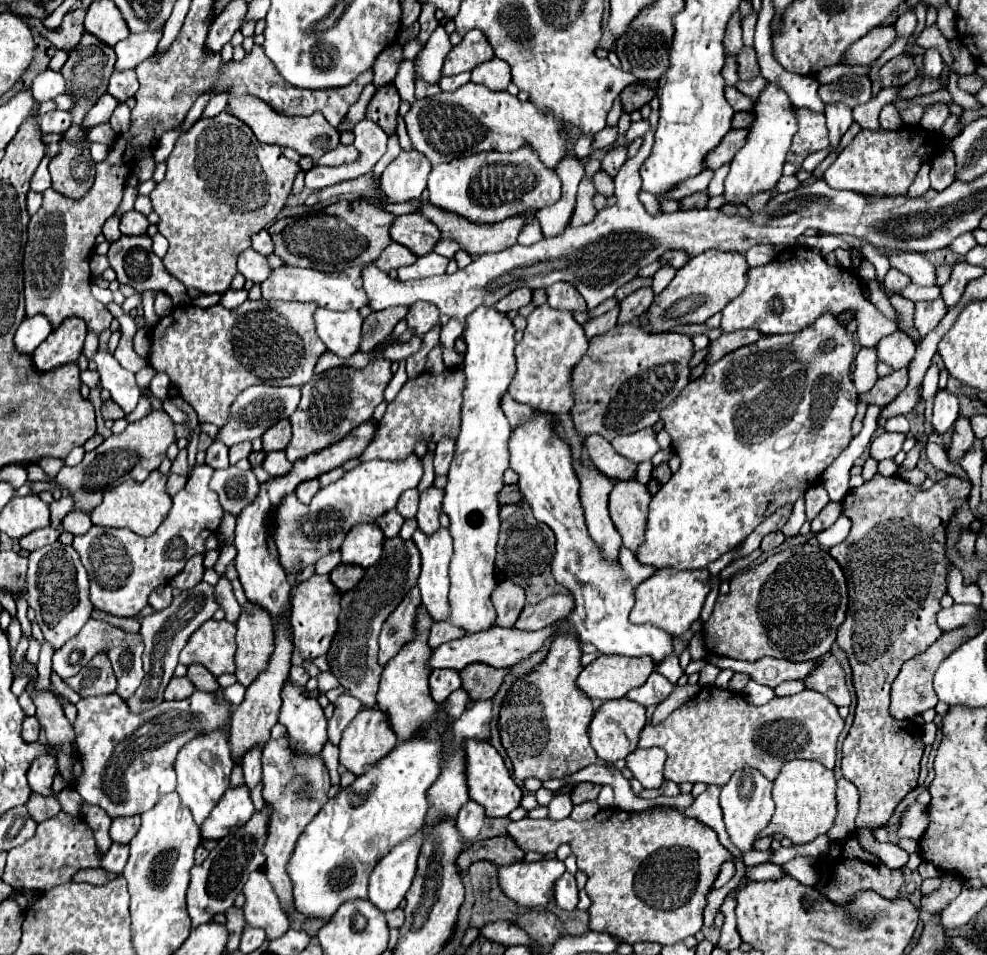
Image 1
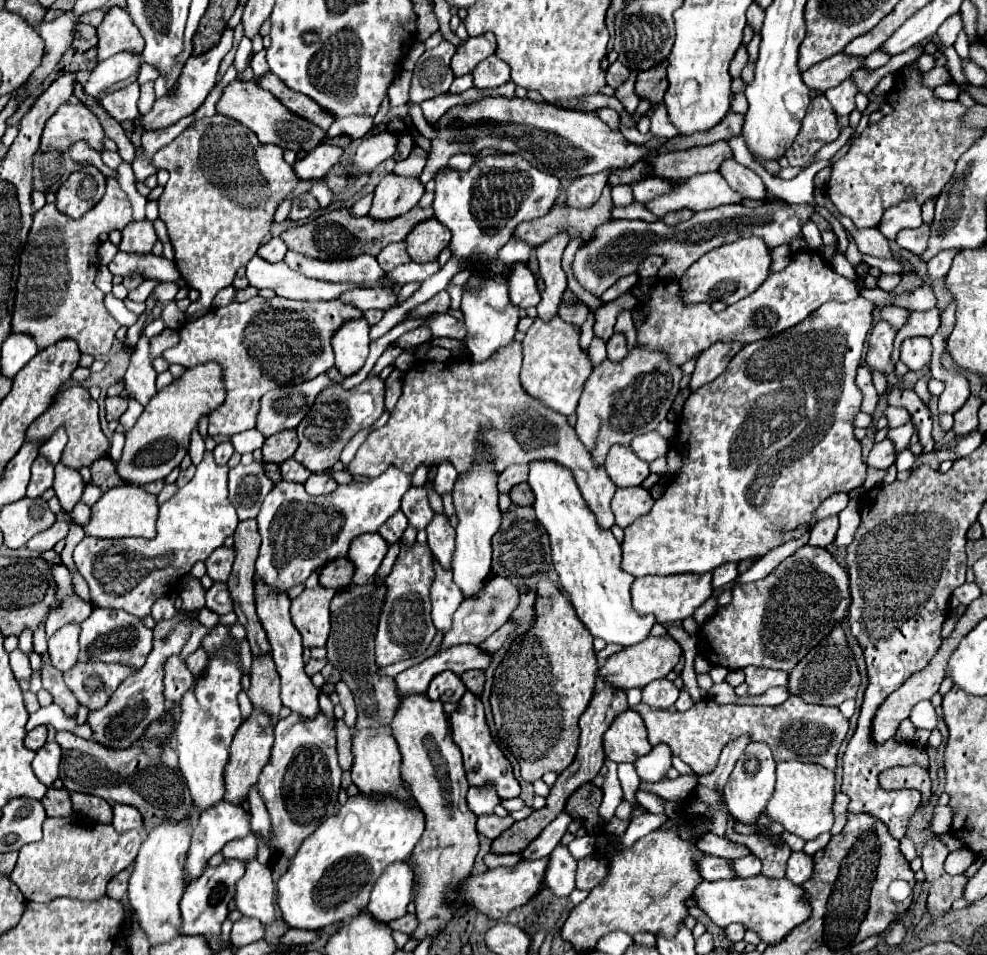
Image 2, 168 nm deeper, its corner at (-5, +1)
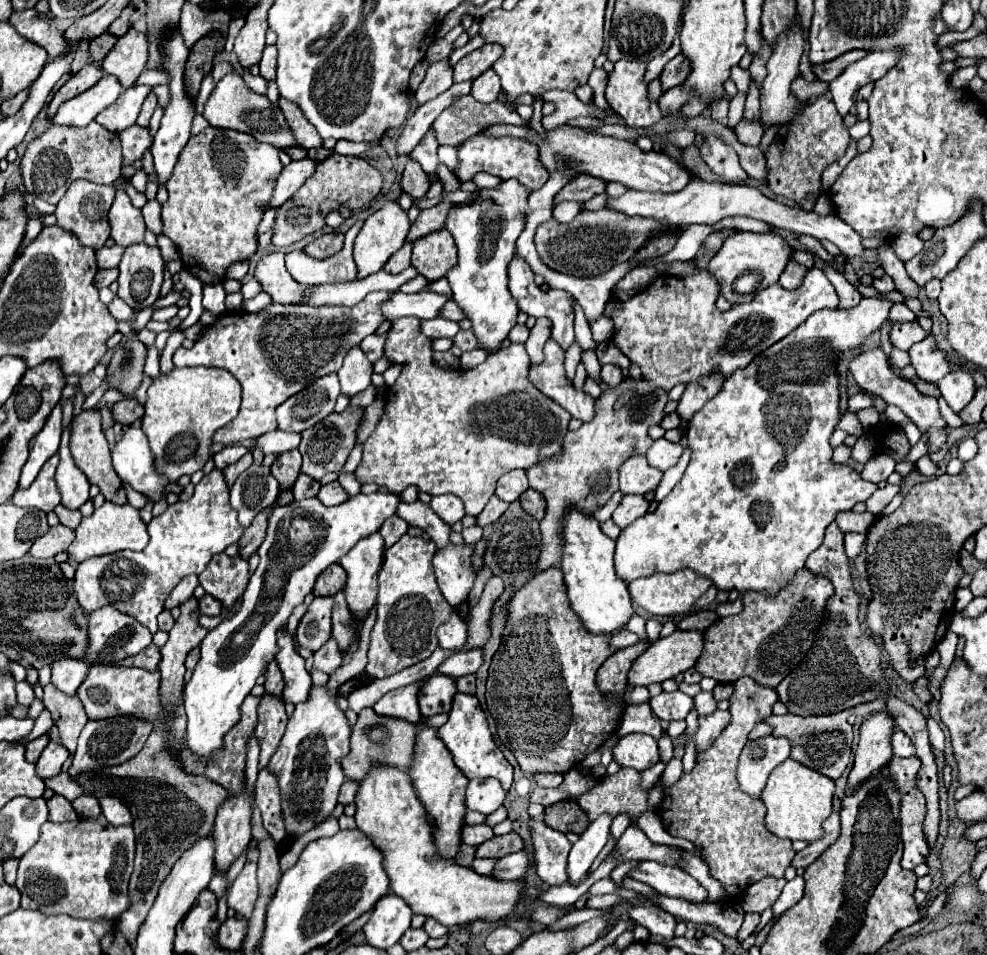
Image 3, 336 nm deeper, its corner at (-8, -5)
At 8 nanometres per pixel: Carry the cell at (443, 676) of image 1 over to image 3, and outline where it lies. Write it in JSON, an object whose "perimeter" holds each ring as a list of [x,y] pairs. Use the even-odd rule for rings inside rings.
{"perimeter":[[[440,674],[430,676],[418,692],[420,714],[424,718],[430,718],[434,714],[448,714],[454,694],[456,694],[454,678],[440,676]]]}

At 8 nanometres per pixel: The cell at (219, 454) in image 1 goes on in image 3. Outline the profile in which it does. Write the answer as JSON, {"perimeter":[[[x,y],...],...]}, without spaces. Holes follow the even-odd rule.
{"perimeter":[[[226,446],[224,450],[220,450],[218,454],[214,454],[212,456],[212,460],[214,460],[214,464],[216,464],[216,468],[218,470],[222,470],[222,468],[226,468],[226,466],[230,466],[230,464],[234,464],[236,460],[240,460],[244,454],[248,452],[248,448],[246,446]]]}

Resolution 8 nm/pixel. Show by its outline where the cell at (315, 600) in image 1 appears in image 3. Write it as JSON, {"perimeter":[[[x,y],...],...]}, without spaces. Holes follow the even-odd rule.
{"perimeter":[[[314,598],[312,604],[308,606],[308,612],[298,624],[296,640],[302,648],[308,648],[316,652],[330,636],[332,622],[330,622],[330,612],[332,612],[332,598]]]}

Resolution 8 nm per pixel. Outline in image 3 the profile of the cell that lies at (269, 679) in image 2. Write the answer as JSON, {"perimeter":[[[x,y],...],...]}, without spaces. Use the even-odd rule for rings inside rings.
{"perimeter":[[[262,696],[260,702],[260,714],[258,714],[258,726],[256,726],[256,740],[260,744],[260,768],[266,768],[272,754],[276,752],[284,730],[286,730],[286,710],[284,710],[284,702],[276,700],[274,696]]]}

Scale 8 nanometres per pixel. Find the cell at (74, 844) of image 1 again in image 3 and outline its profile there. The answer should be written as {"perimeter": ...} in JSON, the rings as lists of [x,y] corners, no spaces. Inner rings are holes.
{"perimeter":[[[104,816],[64,824],[46,822],[38,844],[20,858],[16,888],[22,894],[22,906],[48,916],[68,914],[82,920],[116,922],[130,908],[128,880],[134,848],[132,826],[112,826]]]}

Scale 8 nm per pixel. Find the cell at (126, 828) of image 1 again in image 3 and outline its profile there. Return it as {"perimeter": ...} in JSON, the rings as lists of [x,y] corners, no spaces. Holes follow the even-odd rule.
{"perimeter":[[[102,796],[100,808],[102,808],[102,816],[106,820],[110,820],[110,824],[132,824],[128,806],[122,800],[118,800],[114,796]]]}

